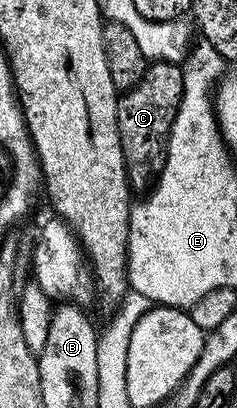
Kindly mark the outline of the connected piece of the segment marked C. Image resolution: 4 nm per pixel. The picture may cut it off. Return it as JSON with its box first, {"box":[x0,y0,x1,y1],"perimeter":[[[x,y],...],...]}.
{"box":[117,60,183,194],"perimeter":[[[156,60],[148,63],[143,77],[119,96],[117,118],[127,182],[136,193],[146,194],[164,175],[167,136],[183,97],[183,70],[178,63]]]}

